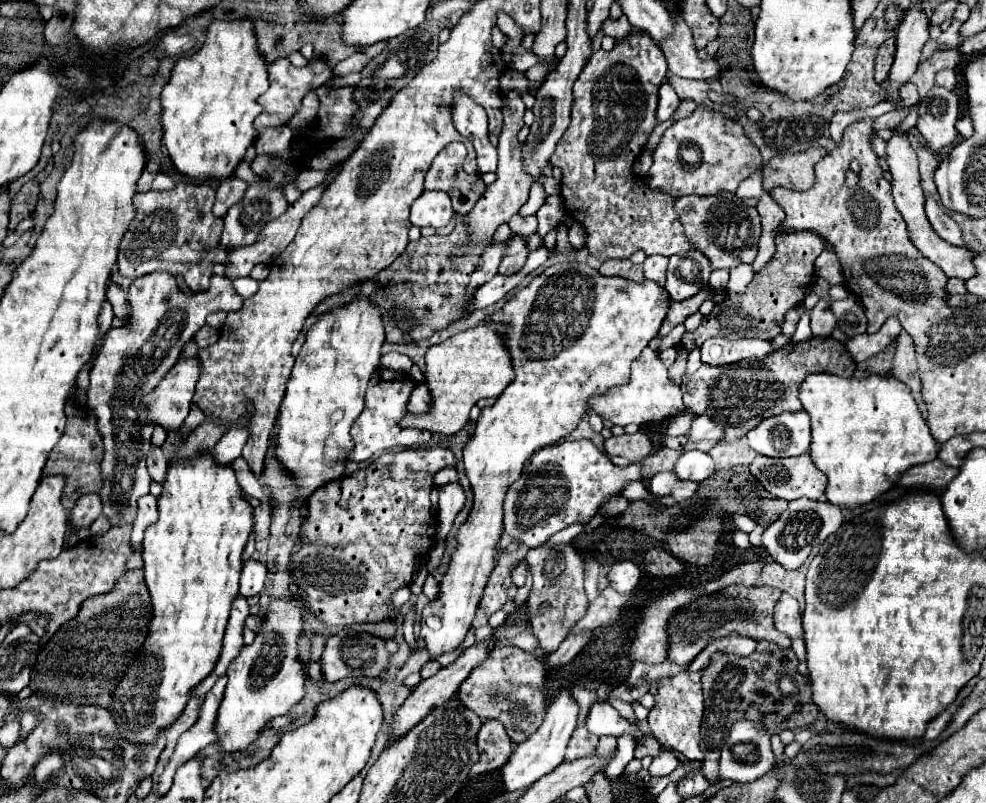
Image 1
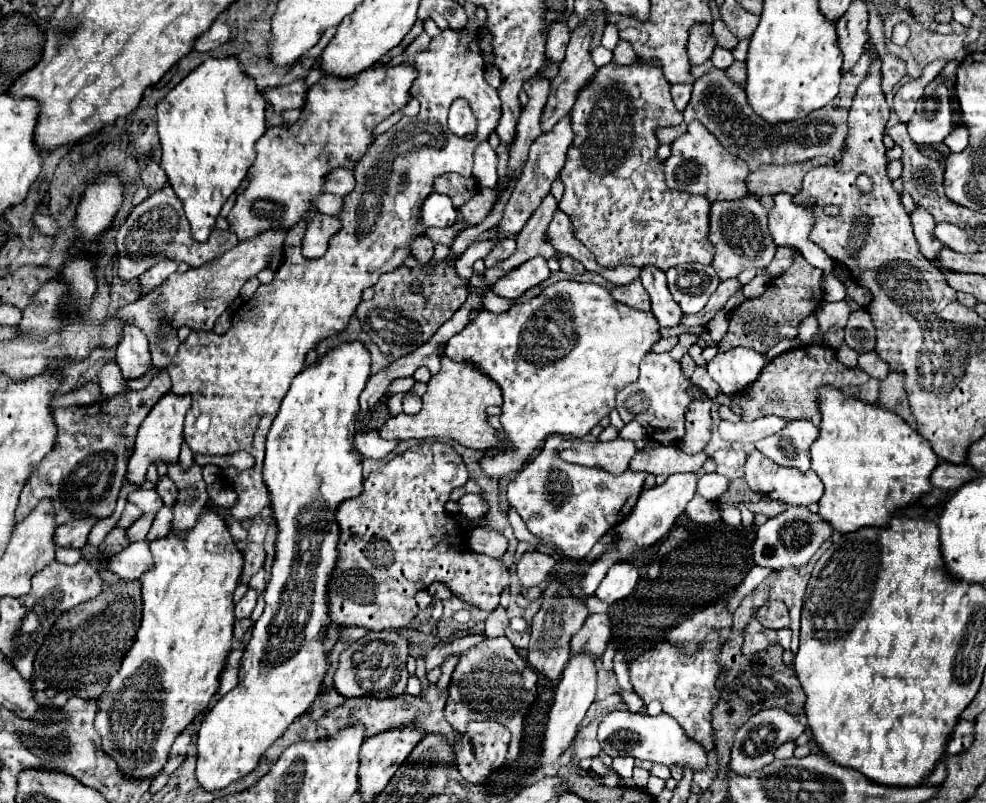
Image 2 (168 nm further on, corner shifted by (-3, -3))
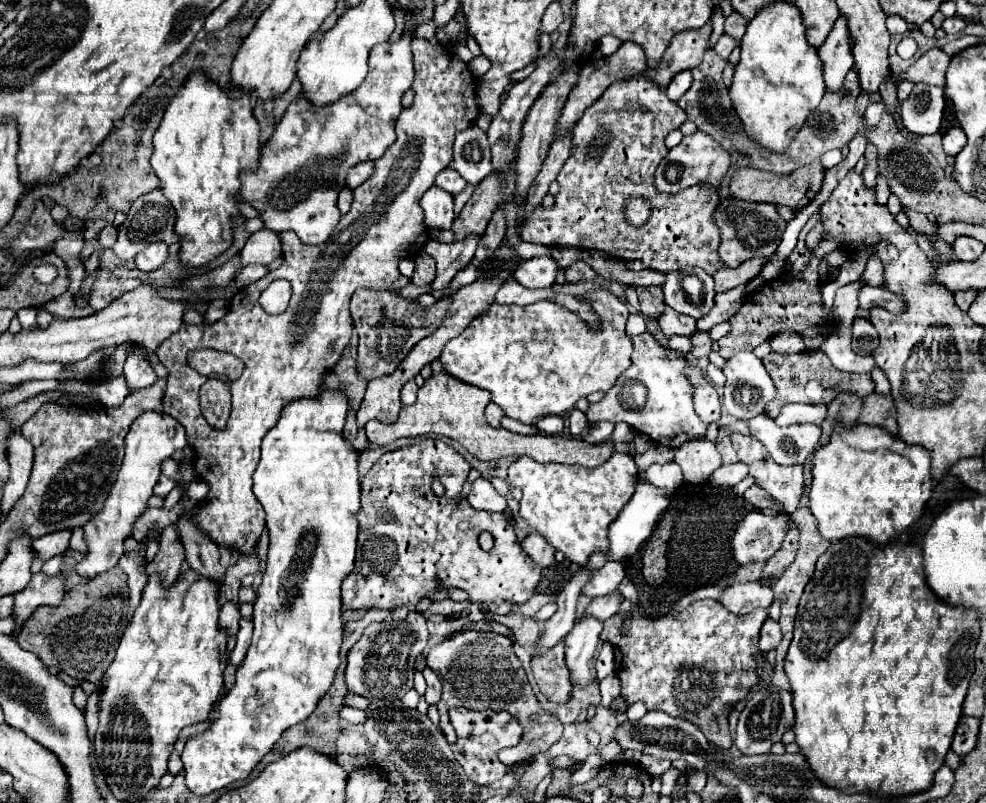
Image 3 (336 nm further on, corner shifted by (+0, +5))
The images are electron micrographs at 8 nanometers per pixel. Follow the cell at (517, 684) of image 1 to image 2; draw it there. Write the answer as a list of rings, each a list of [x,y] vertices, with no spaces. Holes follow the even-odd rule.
[[[506,636],[484,638],[474,648],[462,652],[458,658],[448,688],[448,704],[444,708],[446,720],[456,734],[464,734],[466,724],[472,720],[496,720],[504,724],[512,732],[506,760],[514,762],[520,750],[522,716],[536,696],[536,682],[538,674],[518,656],[516,648]]]

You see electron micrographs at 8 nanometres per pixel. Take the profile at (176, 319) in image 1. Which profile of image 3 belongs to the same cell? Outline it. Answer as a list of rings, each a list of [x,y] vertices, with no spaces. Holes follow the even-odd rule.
[[[151,244],[145,252],[141,252],[141,256],[137,256],[135,264],[139,270],[143,272],[151,272],[157,270],[159,266],[163,266],[169,260],[169,246],[167,244]]]

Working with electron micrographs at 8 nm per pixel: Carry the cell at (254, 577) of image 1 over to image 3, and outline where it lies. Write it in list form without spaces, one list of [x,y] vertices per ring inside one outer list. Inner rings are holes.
[[[225,602],[221,606],[221,626],[227,630],[227,634],[237,634],[239,630],[239,620],[241,620],[241,614],[239,614],[239,604],[237,602]]]

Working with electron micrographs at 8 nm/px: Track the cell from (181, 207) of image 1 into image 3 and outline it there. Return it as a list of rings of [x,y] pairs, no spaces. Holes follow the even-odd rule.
[[[161,188],[137,198],[133,204],[131,204],[131,210],[127,214],[127,220],[117,228],[119,230],[119,236],[117,236],[117,242],[113,246],[113,252],[121,258],[121,260],[133,260],[139,252],[143,252],[149,244],[161,240],[165,244],[175,244],[175,242],[181,242],[181,238],[175,234],[175,210],[171,206],[171,202],[163,196]]]

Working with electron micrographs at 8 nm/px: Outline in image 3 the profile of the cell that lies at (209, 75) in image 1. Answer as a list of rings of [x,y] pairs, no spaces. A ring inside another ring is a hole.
[[[193,70],[181,84],[177,96],[165,108],[163,120],[153,136],[153,146],[155,152],[151,156],[151,166],[161,180],[165,198],[177,212],[175,232],[181,236],[181,262],[185,266],[203,266],[231,244],[231,216],[239,212],[235,200],[235,194],[241,188],[239,172],[257,168],[259,122],[253,114],[249,92],[231,98],[231,94],[215,84],[203,70]]]

